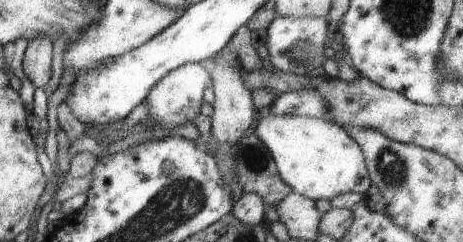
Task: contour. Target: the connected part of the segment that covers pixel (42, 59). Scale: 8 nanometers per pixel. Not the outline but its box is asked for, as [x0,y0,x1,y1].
[22,38,52,88]

